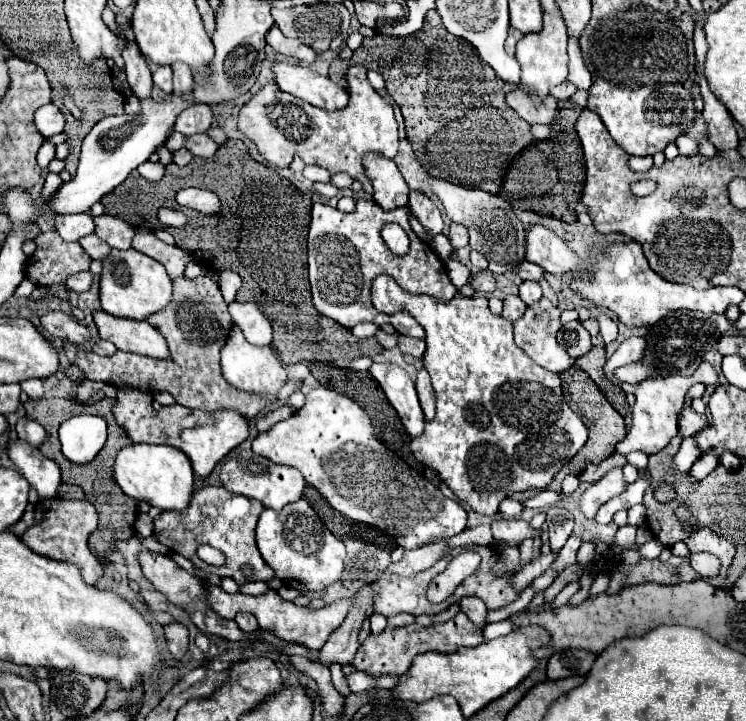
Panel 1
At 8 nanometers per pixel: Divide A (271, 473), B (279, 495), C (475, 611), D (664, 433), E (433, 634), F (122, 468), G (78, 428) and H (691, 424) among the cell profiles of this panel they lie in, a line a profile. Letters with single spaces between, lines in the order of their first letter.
A B
C
D
E
F
G
H

